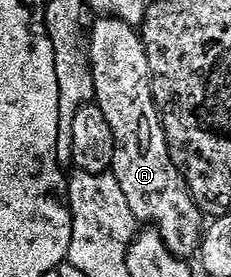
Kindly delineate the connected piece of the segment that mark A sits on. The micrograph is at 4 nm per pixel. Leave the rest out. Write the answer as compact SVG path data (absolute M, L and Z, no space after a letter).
M99 16L94 20L96 22L92 24L91 31L88 34L86 31L85 34L85 53L92 74L94 105L105 112L109 132L113 132L113 160L109 173L115 177L117 184L121 184L121 192L125 192L125 201L129 204L129 212L133 212L136 223L150 224L161 236L161 240L165 240L169 252L186 259L187 254L194 255L198 251L199 239L203 237L205 229L205 216L197 208L181 172L169 156L165 132L153 100L149 60L145 56L140 31L116 18Z

